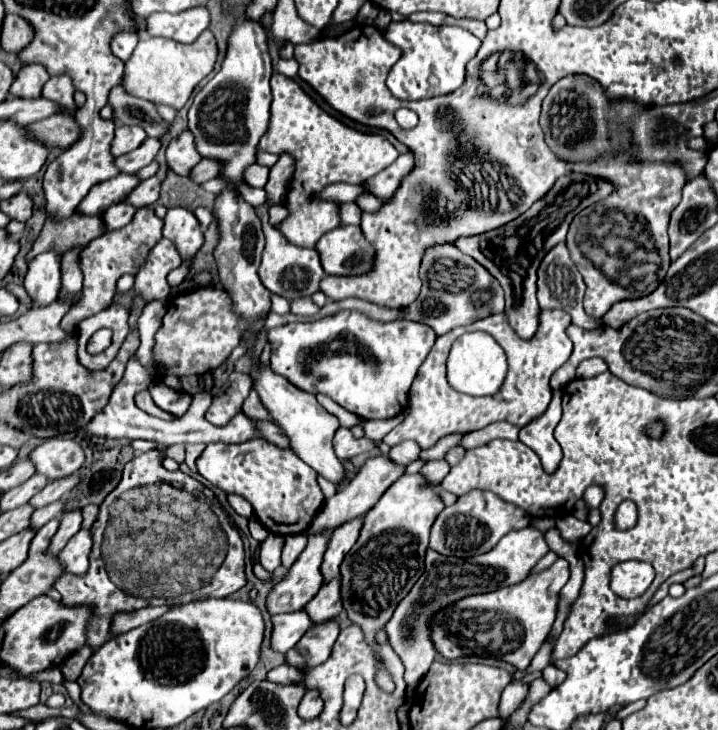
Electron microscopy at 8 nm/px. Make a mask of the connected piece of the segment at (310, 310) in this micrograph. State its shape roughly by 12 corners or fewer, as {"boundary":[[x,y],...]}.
{"boundary":[[310,298],[292,300],[292,314],[316,316],[320,308]]}

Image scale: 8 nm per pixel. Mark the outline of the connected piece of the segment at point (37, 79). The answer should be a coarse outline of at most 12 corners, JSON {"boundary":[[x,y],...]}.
{"boundary":[[40,64],[22,66],[10,92],[40,98],[48,72]]}

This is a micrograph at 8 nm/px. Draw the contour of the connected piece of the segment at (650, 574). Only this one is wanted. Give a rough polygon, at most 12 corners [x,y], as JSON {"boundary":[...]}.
{"boundary":[[648,562],[616,564],[610,586],[622,598],[646,592],[654,580]]}

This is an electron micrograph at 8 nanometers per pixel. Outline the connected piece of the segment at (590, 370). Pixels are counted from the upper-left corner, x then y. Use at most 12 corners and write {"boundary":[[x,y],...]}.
{"boundary":[[602,358],[582,361],[577,378],[591,378],[608,370]]}

